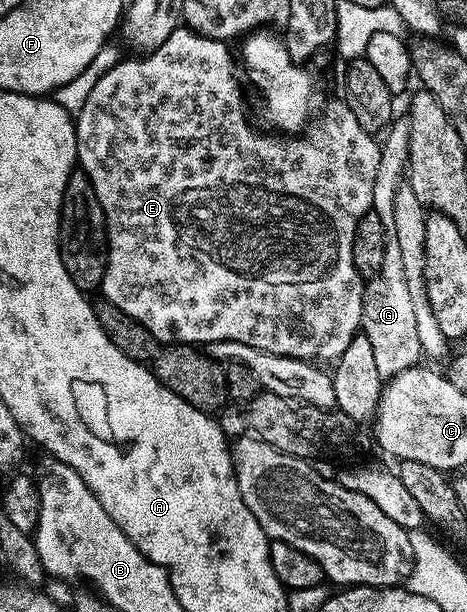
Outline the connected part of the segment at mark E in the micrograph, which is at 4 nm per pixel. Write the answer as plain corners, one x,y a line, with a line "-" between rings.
175,30
165,44
146,56
131,56
135,58
128,62
127,59
121,60
109,68
109,72
105,72
105,76
93,84
89,100
85,100
77,112
77,162
89,176
97,192
97,200
105,204
107,267
101,294
106,301
112,302
121,312
147,328
160,344
206,344
233,340
270,354
300,358
316,364
331,364
343,355
345,348
349,348
363,325
365,282
353,264
353,240
361,216
372,210
373,180
377,176
380,143
376,135
365,132
365,128
357,124
357,116
349,112
342,100
329,103
319,123
318,118
314,123
315,130
308,129
302,136
279,136
277,139
258,134
247,119
243,90
239,87
235,62
227,46
226,41
205,38
193,30

